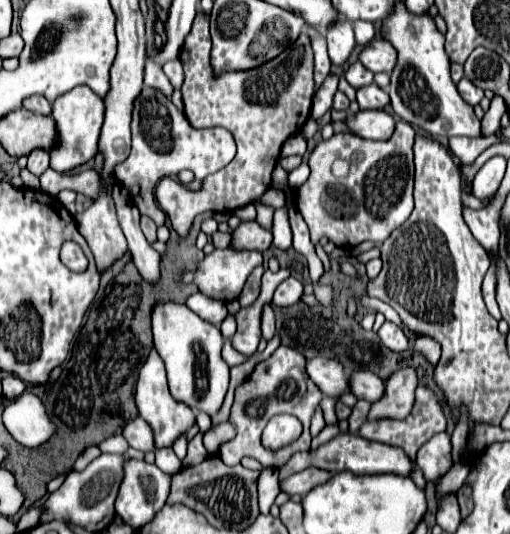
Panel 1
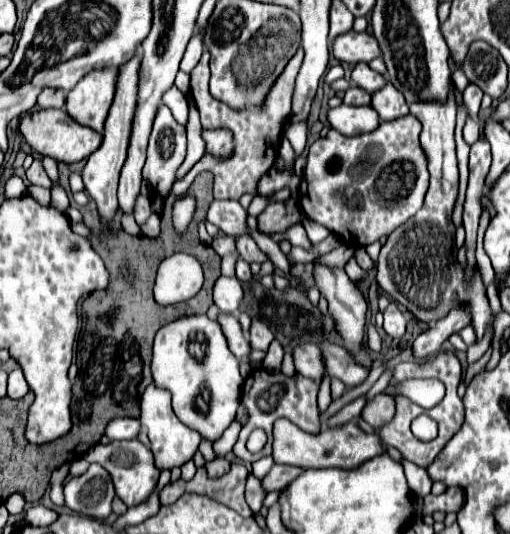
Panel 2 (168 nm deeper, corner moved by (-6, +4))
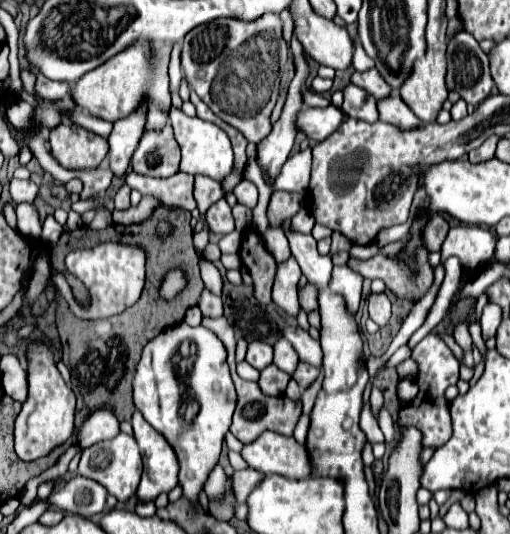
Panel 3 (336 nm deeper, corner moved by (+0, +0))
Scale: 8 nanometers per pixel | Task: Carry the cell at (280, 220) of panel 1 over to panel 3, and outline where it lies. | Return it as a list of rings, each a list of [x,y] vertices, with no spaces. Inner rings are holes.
[[[292,256],[286,262],[278,262],[274,288],[272,288],[272,300],[292,316],[298,314],[298,306],[300,306],[298,292],[296,292],[296,284],[300,276],[302,276],[300,266]]]

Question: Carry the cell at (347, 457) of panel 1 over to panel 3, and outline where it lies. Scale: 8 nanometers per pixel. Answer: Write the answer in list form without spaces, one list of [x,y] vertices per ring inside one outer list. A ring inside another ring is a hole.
[[[264,432],[250,446],[244,446],[242,458],[248,466],[264,474],[310,478],[314,472],[306,444],[298,444],[294,436],[282,436],[278,432]]]

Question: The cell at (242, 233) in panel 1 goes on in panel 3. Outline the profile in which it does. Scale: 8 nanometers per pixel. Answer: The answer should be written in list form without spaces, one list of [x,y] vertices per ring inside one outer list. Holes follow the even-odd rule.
[[[274,192],[268,204],[268,222],[272,228],[280,228],[286,220],[294,218],[304,206],[304,196],[294,192]]]

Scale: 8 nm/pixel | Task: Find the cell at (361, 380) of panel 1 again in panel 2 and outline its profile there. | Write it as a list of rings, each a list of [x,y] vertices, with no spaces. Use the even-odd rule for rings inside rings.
[[[320,342],[318,346],[322,350],[324,368],[330,376],[342,380],[348,388],[354,388],[366,380],[368,370],[358,366],[342,346],[336,346],[332,342]]]

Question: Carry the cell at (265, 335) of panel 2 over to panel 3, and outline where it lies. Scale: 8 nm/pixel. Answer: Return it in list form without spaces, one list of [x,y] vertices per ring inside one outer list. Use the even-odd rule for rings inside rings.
[[[254,340],[248,344],[248,352],[246,352],[246,362],[250,362],[254,368],[262,370],[272,362],[272,346],[268,346],[266,342]]]

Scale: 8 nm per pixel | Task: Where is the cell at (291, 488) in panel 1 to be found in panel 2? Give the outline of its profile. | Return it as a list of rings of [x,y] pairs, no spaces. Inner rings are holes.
[[[274,464],[270,468],[270,472],[260,480],[262,482],[262,490],[268,494],[268,492],[274,492],[274,490],[282,490],[286,488],[292,478],[296,478],[296,474],[300,474],[302,470],[298,470],[296,466],[280,466],[280,464]]]

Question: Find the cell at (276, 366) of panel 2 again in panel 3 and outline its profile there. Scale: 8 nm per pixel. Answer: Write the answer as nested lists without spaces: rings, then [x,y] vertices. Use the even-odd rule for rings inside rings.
[[[272,363],[260,372],[258,384],[264,392],[274,394],[274,396],[282,396],[290,379],[289,374]]]

